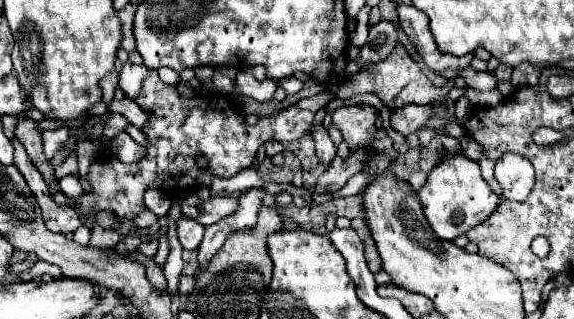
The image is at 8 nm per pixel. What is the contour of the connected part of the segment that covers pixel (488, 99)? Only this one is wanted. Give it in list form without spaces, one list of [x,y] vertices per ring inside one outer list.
[[[458,88],[450,91],[450,99],[452,101],[456,101],[460,95],[466,95],[473,105],[488,107],[494,107],[505,100],[498,90],[480,92],[470,88]]]

